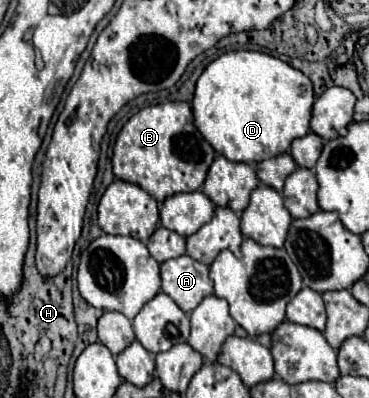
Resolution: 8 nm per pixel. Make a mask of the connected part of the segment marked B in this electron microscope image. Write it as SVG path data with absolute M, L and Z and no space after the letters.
M165 102L139 110L119 132L113 150L113 172L119 180L147 190L157 202L173 194L195 192L215 160L215 150L193 124L193 112L187 102Z

